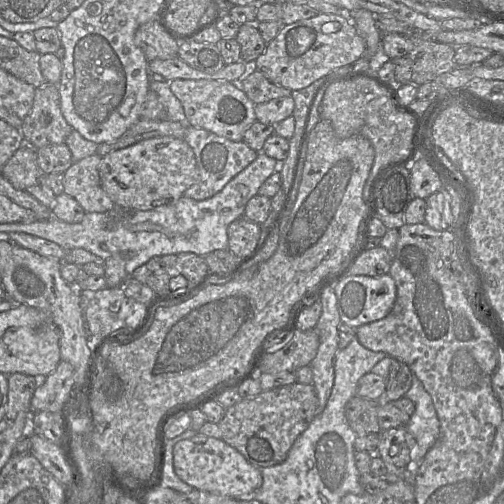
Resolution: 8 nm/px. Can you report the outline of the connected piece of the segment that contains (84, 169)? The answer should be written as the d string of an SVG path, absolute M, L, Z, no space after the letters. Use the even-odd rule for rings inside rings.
M98 154L87 156L64 172L63 193L74 198L85 213L105 213L115 207L100 184L101 158Z

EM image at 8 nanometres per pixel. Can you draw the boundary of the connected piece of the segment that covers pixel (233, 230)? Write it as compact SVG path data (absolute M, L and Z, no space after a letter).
M244 216L239 217L228 226L228 250L241 259L257 247L260 237L260 224Z

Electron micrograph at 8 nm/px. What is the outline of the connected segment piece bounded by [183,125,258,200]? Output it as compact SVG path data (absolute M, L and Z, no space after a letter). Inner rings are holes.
M188 125L184 141L191 147L196 158L197 179L183 196L194 200L205 200L218 193L236 174L253 162L258 154L242 140L232 141L205 129Z

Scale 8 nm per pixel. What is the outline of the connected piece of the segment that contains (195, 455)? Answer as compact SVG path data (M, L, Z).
M199 433L175 444L173 467L178 478L194 489L229 498L251 498L263 481L259 468L251 465L235 448L222 439Z

